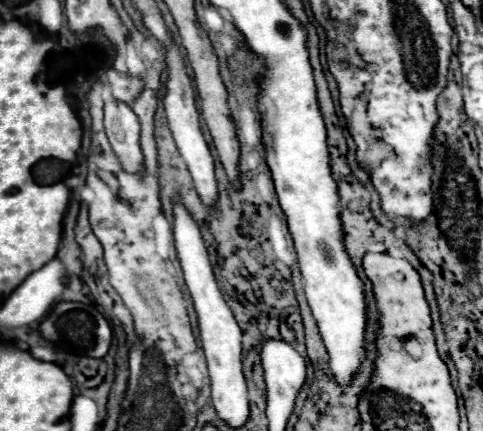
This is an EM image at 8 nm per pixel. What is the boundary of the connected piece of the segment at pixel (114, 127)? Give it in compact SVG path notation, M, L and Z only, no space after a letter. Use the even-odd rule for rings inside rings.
M106 102L104 104L104 126L108 140L128 172L142 170L140 154L140 124L138 116L126 102Z

